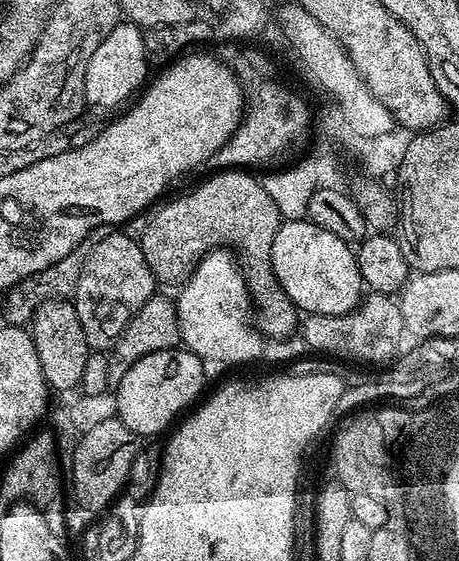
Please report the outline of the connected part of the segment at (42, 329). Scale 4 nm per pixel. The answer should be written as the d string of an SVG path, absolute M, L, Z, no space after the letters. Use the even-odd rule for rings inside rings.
M69 299L46 300L36 311L28 324L30 337L34 339L36 346L36 358L40 358L40 370L44 370L46 385L55 393L70 392L79 387L82 383L84 365L88 363L92 349L84 338L84 326L80 326L80 318L76 314L73 303Z

